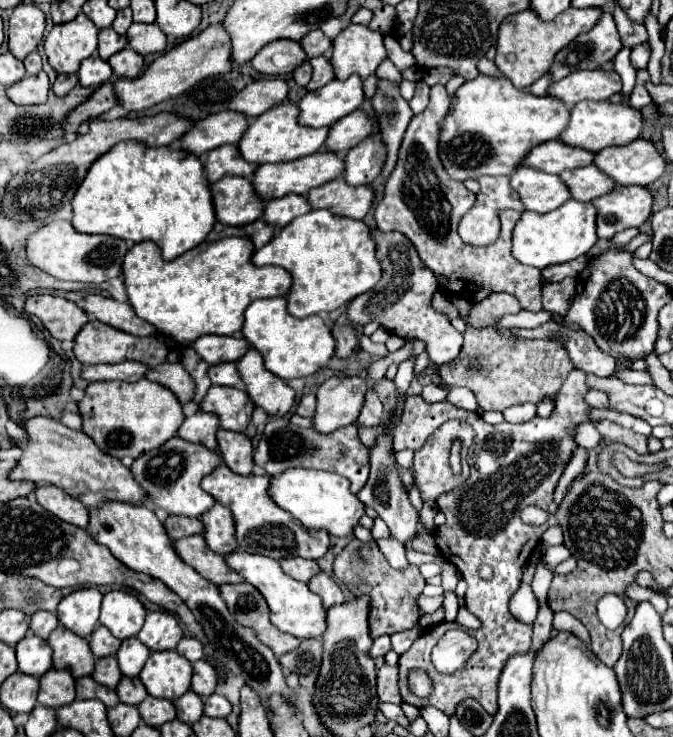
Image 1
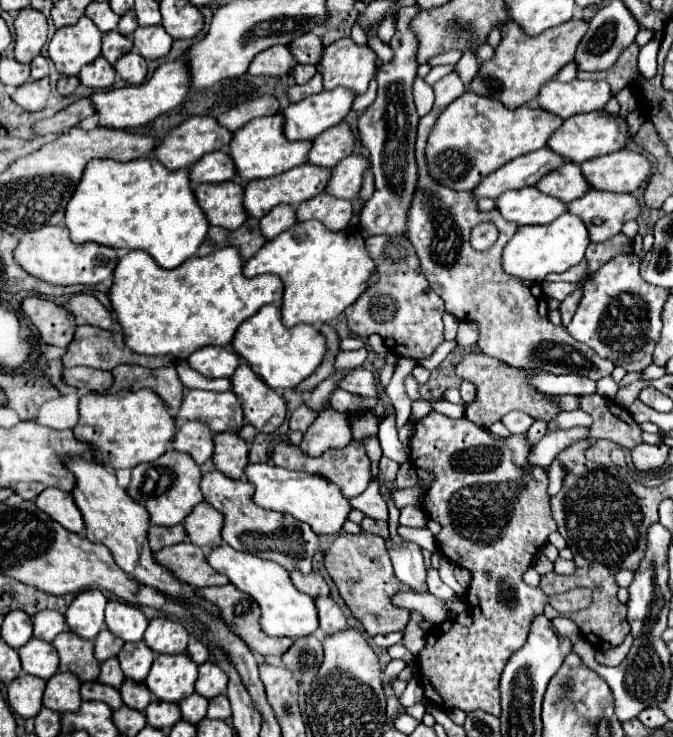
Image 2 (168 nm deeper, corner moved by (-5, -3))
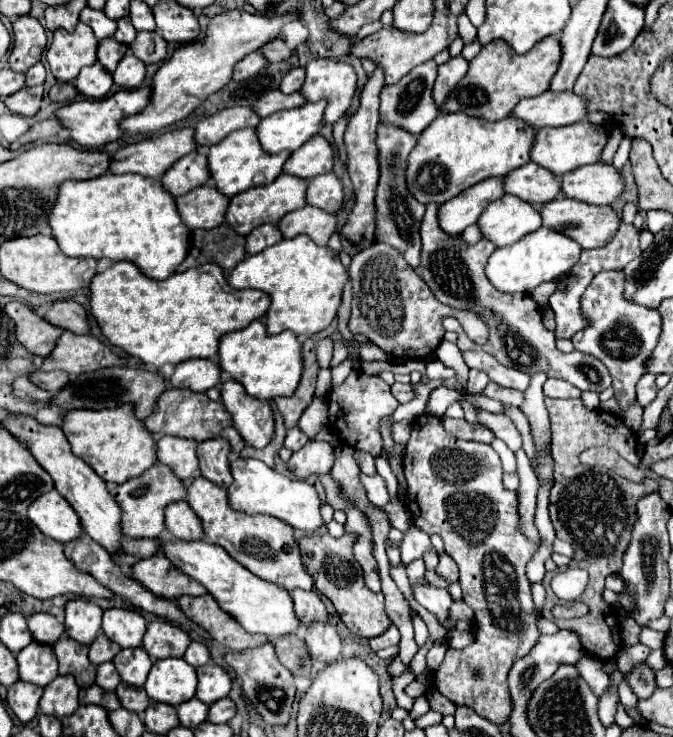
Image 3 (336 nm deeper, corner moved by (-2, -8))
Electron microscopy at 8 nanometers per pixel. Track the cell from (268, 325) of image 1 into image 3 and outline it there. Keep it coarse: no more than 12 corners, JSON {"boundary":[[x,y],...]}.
{"boundary":[[262,320],[222,336],[218,366],[258,400],[292,396],[302,376],[294,332]]}

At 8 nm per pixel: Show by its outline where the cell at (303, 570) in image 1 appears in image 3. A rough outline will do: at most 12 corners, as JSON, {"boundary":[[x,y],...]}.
{"boundary":[[294,590],[290,596],[302,628],[328,622],[316,592]]}

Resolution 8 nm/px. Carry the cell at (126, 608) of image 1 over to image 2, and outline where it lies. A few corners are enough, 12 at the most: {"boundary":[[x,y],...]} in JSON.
{"boundary":[[109,601],[105,623],[123,641],[141,641],[147,617],[139,607]]}

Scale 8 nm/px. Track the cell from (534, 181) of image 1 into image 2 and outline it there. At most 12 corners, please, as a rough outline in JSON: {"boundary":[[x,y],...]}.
{"boundary":[[537,187],[505,191],[497,209],[517,225],[547,225],[567,203]]}

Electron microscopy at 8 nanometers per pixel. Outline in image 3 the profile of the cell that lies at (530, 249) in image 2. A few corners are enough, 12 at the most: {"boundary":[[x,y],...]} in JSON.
{"boundary":[[538,228],[488,258],[500,292],[530,294],[560,278],[582,248]]}

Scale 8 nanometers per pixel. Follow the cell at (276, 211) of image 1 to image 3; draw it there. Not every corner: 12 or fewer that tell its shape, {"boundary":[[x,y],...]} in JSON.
{"boundary":[[262,224],[246,236],[246,254],[282,240],[278,226]]}

